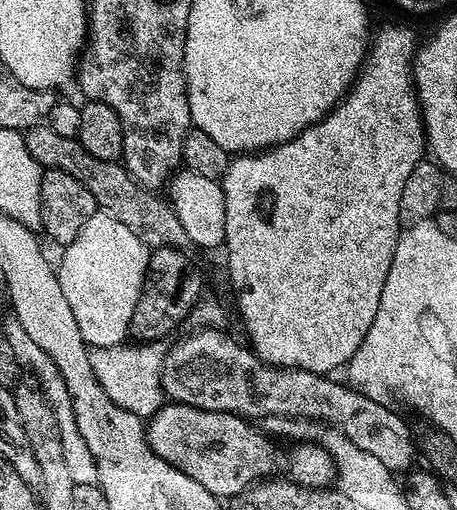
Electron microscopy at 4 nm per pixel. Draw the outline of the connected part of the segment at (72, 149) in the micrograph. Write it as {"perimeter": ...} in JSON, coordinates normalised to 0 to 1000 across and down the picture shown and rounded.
{"perimeter":[[[90,241],[53,261],[57,288],[74,312],[83,312],[88,329],[125,331],[144,335],[144,343],[162,343],[197,382],[206,382],[212,404],[225,416],[249,422],[258,437],[267,437],[282,453],[293,453],[302,469],[335,488],[400,488],[414,486],[416,475],[407,453],[398,453],[398,437],[389,437],[389,422],[376,412],[365,392],[354,394],[344,376],[315,371],[300,355],[280,341],[263,316],[225,316],[206,312],[188,288],[179,288],[173,275],[144,265],[127,265],[109,257],[101,241]]]}

